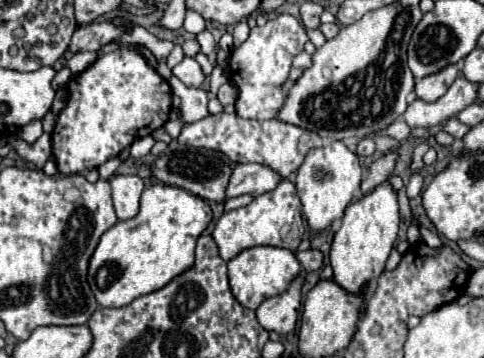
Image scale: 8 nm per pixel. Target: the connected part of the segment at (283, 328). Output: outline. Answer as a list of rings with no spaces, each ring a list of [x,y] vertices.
[[[299,275],[291,283],[287,293],[269,297],[257,307],[255,315],[263,329],[277,333],[291,333],[295,329],[301,305],[301,285],[303,285],[303,275]]]

